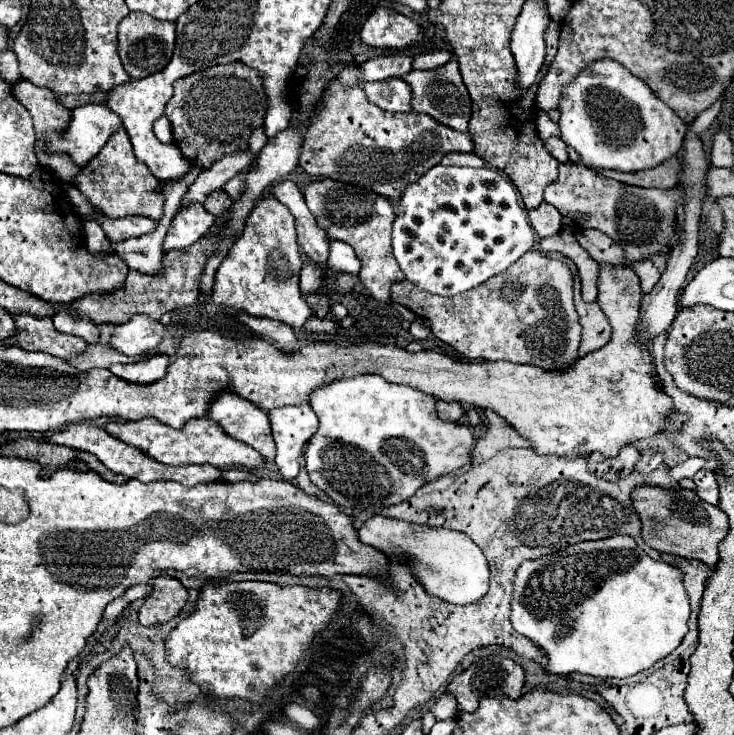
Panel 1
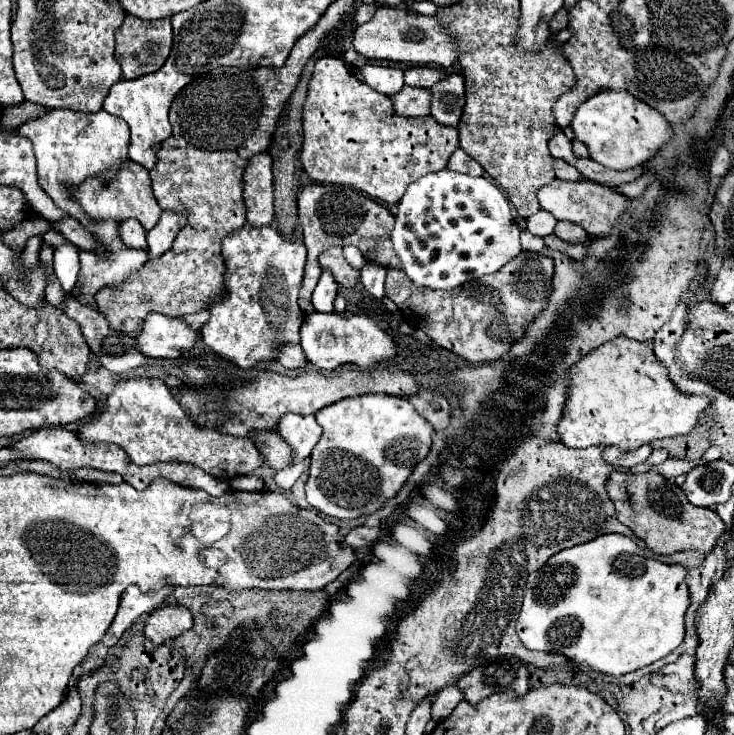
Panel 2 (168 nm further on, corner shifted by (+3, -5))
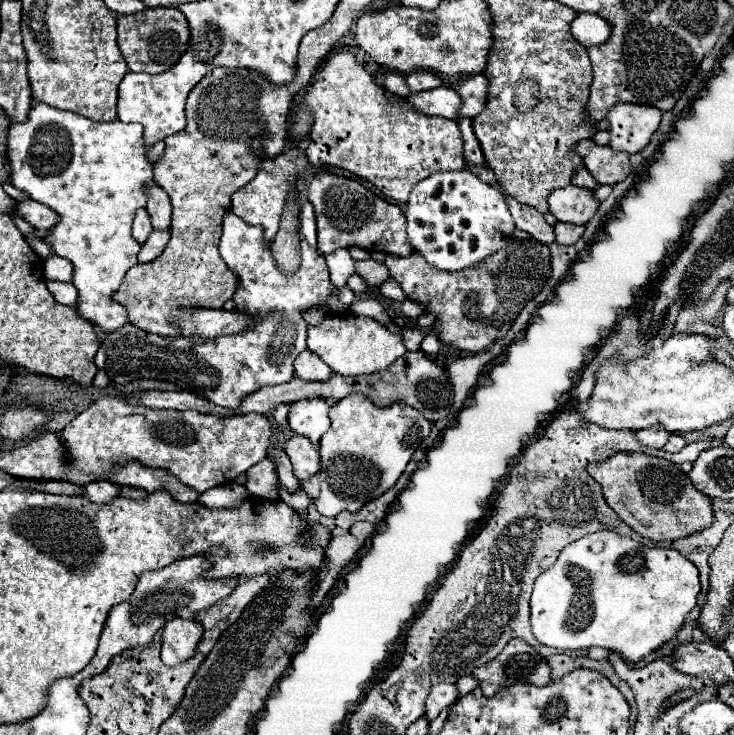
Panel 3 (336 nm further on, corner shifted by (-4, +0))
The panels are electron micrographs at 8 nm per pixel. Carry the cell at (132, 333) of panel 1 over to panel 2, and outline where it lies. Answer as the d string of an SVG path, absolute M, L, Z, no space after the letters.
M161 313L147 315L137 343L151 359L177 359L193 349L197 331L179 317L165 317Z

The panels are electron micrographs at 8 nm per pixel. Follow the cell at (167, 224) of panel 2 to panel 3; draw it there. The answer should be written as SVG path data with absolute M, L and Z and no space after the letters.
M170 228L166 230L152 230L150 238L146 240L146 244L142 244L142 250L138 254L138 262L152 262L154 258L158 258L162 254L162 250L166 248L166 244L170 242Z

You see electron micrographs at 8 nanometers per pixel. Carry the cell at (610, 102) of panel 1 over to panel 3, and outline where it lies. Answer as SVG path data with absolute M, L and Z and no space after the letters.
M614 104L606 116L610 132L610 148L616 152L638 154L642 152L652 134L658 130L662 112L644 104Z

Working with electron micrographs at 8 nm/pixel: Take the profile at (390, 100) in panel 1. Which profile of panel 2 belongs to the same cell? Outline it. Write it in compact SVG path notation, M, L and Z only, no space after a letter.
M405 85L397 95L391 95L395 111L403 117L425 117L431 107L431 91L429 89L411 89Z

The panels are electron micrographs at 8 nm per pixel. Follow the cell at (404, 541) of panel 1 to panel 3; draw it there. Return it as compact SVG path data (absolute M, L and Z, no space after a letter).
M356 522L352 528L350 528L350 534L358 538L358 542L366 542L372 534L374 534L374 524L370 522Z

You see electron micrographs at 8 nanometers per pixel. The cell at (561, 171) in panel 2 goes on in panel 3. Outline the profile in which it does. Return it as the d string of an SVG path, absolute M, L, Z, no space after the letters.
M580 166L580 168L576 170L576 174L572 176L572 184L582 186L582 188L590 188L590 190L596 190L596 188L598 188L598 182L590 176L590 172L588 172L584 166Z

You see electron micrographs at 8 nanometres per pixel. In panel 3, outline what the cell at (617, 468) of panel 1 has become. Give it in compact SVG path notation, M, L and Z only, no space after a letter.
M652 426L652 428L646 428L646 430L638 430L634 436L636 436L636 440L638 440L642 446L660 450L660 448L666 444L670 432L666 432L662 426Z

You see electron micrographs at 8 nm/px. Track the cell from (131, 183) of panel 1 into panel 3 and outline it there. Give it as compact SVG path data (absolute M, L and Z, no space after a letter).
M150 182L150 188L146 188L148 194L148 204L146 210L152 218L152 226L154 230L162 230L170 226L170 198L168 194L154 182Z

